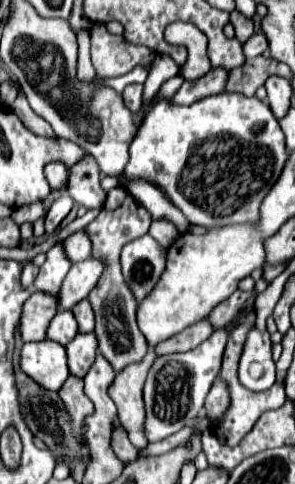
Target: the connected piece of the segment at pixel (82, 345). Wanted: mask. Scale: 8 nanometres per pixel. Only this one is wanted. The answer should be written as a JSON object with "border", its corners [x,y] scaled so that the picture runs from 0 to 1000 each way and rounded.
{"border":[[[261,690],[227,715],[227,756],[234,773],[281,781],[315,752],[315,736],[329,727],[329,698],[315,690]]]}

